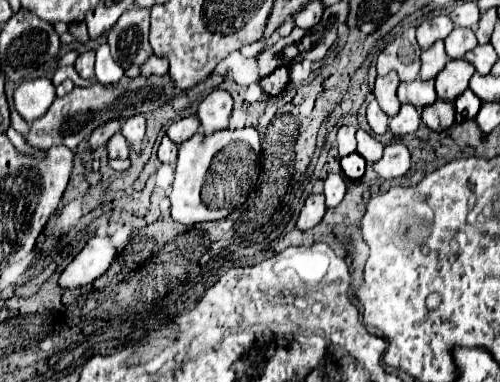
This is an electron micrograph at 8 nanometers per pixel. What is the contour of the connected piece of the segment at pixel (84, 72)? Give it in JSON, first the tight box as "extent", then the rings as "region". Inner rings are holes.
{"extent":[75,50,95,78],"region":[[[95,50],[81,54],[75,62],[75,68],[83,78],[93,78],[93,66],[95,66]]]}

